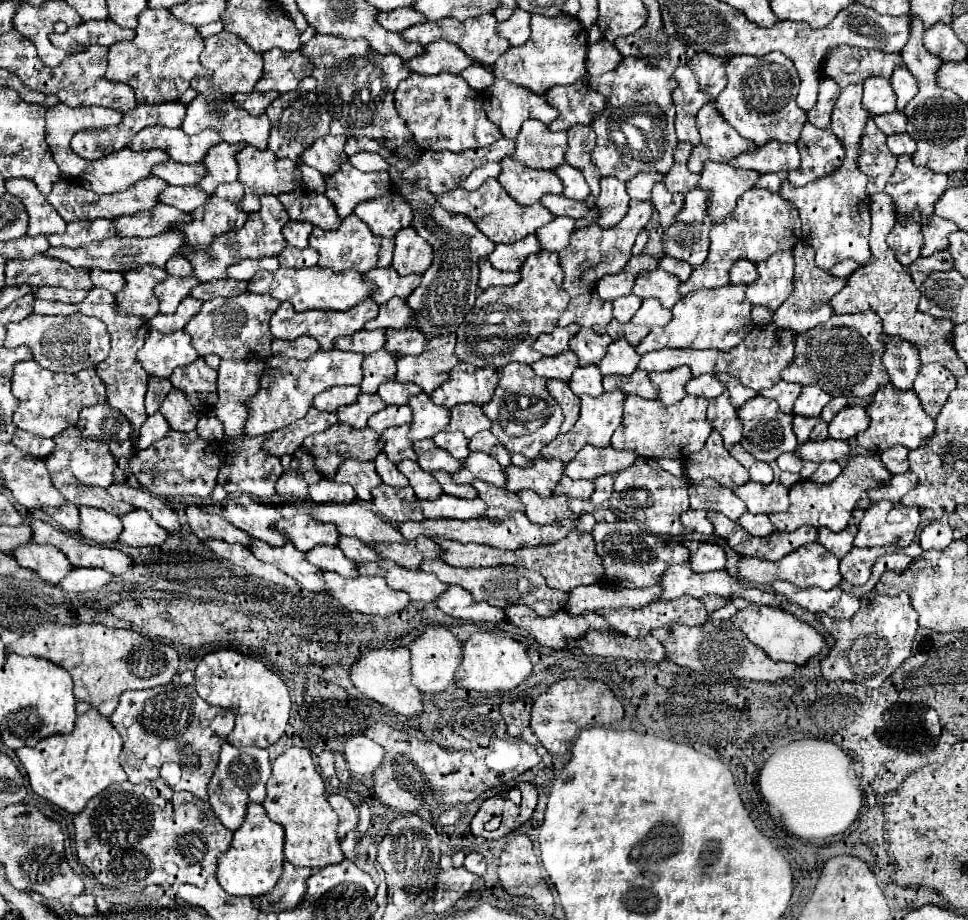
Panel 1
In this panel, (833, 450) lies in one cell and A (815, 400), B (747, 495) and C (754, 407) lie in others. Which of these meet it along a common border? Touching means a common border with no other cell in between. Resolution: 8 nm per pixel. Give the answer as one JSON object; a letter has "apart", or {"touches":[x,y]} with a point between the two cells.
{"A":"apart","B":"apart","C":{"touches":[798,453]}}

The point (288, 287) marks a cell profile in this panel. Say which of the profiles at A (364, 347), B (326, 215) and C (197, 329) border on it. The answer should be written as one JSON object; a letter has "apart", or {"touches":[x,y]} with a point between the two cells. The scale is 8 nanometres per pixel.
{"A":"apart","B":"apart","C":{"touches":[265,293]}}

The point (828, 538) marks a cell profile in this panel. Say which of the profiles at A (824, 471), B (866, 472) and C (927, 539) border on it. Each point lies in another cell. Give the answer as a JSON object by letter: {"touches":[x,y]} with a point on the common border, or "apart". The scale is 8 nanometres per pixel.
{"A":"apart","B":{"touches":[831,529]},"C":"apart"}

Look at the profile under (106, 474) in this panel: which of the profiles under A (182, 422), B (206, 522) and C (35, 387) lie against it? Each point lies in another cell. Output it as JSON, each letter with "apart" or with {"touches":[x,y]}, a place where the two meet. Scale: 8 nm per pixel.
{"A":"apart","B":"apart","C":{"touches":[64,430]}}

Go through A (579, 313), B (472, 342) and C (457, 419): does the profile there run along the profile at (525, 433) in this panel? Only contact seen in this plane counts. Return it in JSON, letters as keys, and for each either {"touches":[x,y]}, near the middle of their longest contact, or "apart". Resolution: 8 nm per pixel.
{"A":"apart","B":{"touches":[515,361]},"C":{"touches":[487,416]}}

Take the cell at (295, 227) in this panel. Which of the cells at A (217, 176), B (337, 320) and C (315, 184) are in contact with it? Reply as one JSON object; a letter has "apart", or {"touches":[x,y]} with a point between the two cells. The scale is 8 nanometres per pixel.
{"A":"apart","B":"apart","C":"apart"}

